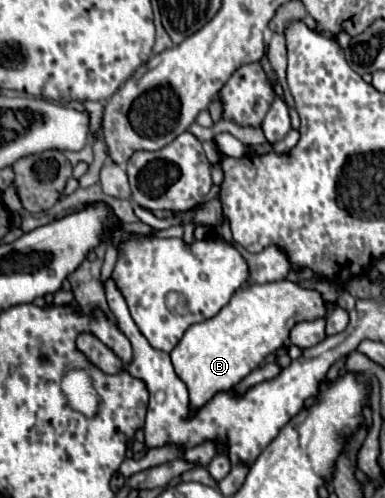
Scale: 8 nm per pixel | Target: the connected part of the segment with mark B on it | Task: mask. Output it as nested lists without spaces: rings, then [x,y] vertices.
[[[274,281],[264,285],[240,287],[228,305],[214,317],[194,323],[186,329],[180,343],[170,351],[176,375],[188,387],[190,413],[202,409],[214,395],[230,391],[268,355],[276,353],[288,341],[290,329],[300,321],[316,321],[326,315],[318,291],[302,289],[292,281]]]

